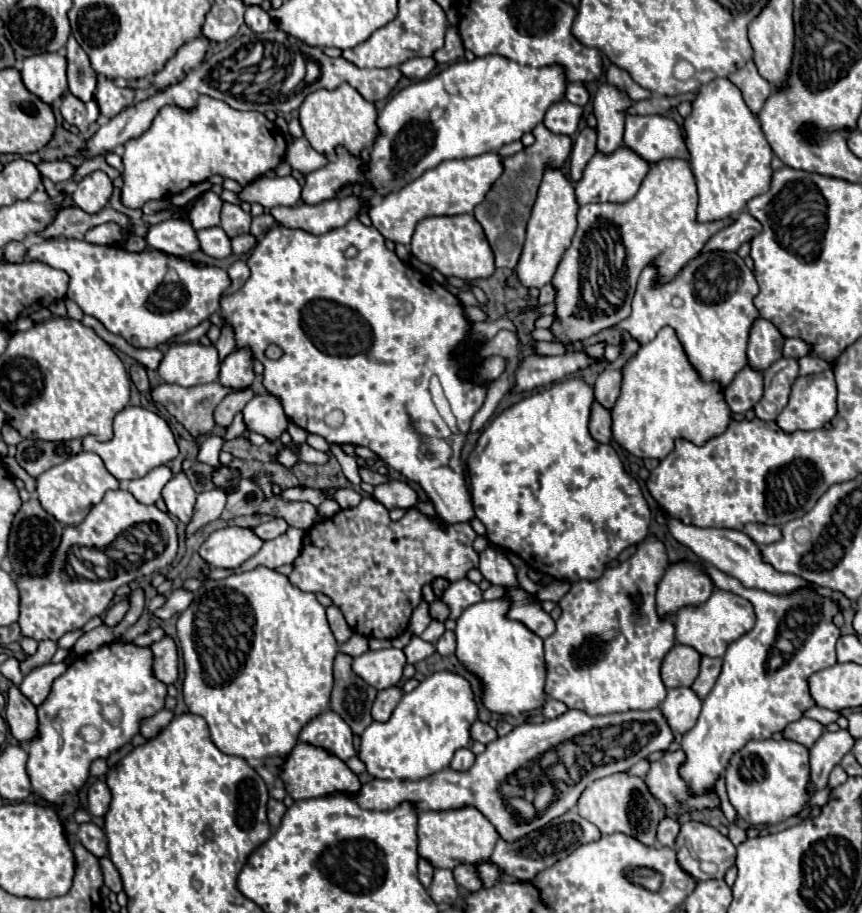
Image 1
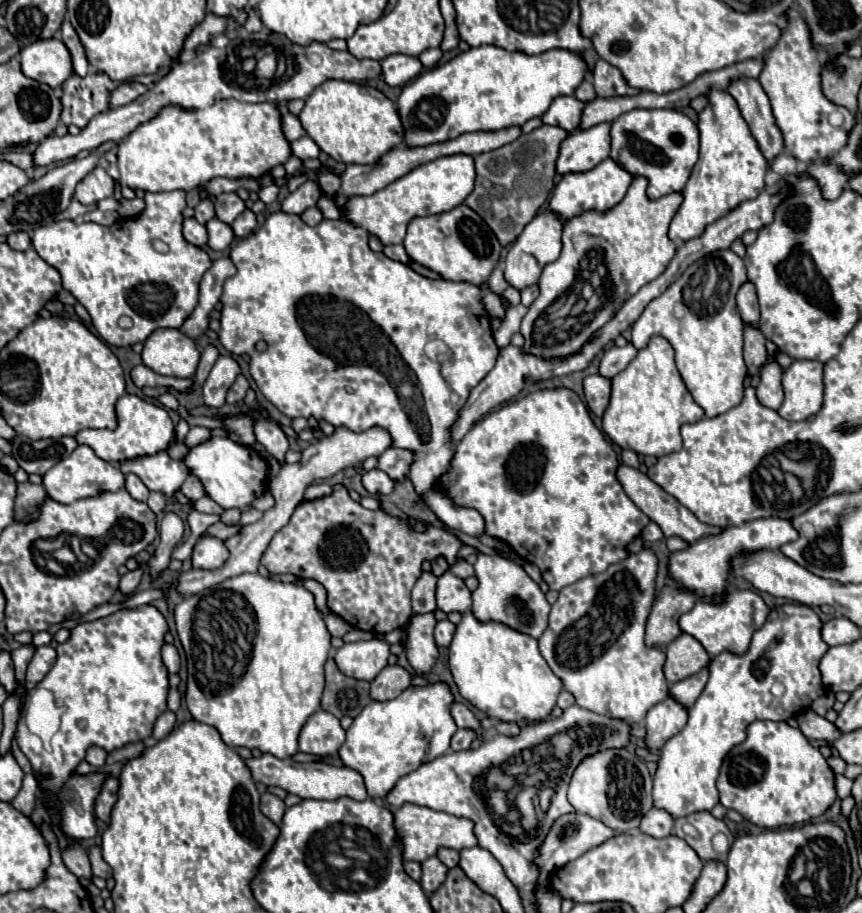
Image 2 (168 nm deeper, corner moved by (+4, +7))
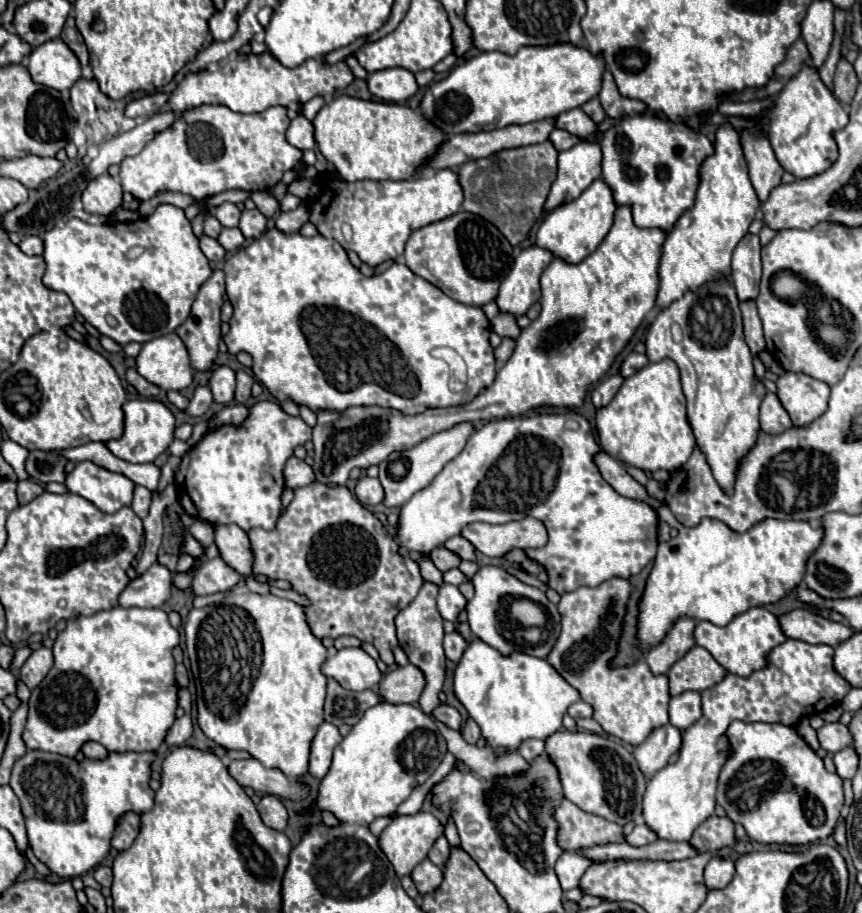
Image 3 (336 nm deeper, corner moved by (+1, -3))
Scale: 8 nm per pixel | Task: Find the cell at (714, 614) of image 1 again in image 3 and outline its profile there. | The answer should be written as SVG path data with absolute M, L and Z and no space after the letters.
M763 606L749 608L747 612L735 616L727 626L715 626L707 620L701 620L701 622L697 622L693 636L695 636L695 642L699 646L703 646L705 650L709 650L711 656L727 672L737 674L737 676L749 676L751 672L763 668L767 652L771 652L771 648L775 648L777 644L781 644L785 640L779 620Z

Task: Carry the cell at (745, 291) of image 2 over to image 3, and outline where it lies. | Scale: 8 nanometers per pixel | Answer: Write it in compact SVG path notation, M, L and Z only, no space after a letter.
M745 234L743 240L733 250L731 262L731 280L737 288L737 296L741 302L755 300L759 296L761 282L761 260L759 260L759 236Z

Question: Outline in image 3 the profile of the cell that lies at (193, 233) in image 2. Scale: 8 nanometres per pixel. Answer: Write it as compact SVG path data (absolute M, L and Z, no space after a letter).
M201 236L199 238L199 246L203 250L203 254L213 260L213 262L219 262L225 258L225 250L221 248L221 244L215 240L215 238L209 238L209 236Z

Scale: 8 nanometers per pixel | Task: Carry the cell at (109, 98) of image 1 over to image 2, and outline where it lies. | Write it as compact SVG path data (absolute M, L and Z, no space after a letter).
M124 82L124 84L120 84L120 86L112 92L110 102L112 102L114 108L116 108L116 106L124 106L124 104L136 100L140 94L144 94L144 90L148 90L144 84L138 84L138 82Z

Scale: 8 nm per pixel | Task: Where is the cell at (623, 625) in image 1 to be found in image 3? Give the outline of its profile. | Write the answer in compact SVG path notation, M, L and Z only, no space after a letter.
M609 578L597 588L577 588L561 596L561 634L547 656L547 662L581 694L581 700L593 706L593 718L609 736L627 744L641 744L653 728L669 722L669 680L665 674L655 676L645 662L611 666L617 656L627 602L633 584L625 578Z

